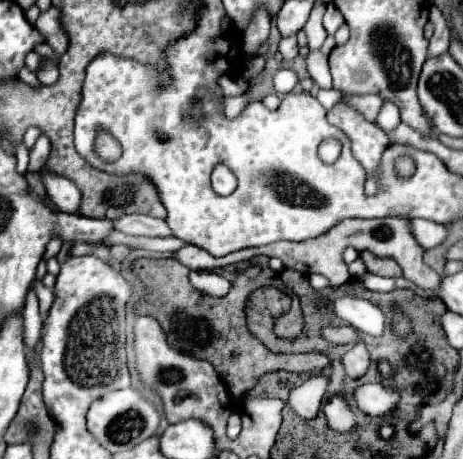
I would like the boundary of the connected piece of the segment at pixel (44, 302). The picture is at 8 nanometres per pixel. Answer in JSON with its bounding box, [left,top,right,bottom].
[35,281,53,317]

